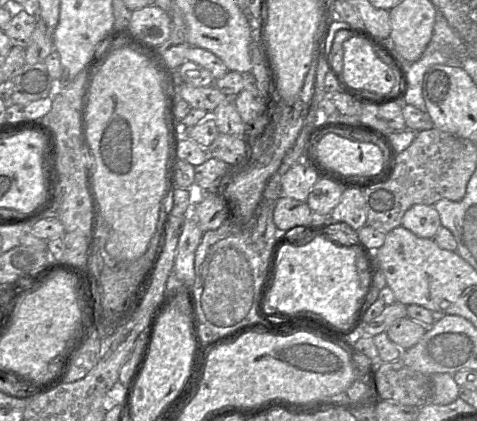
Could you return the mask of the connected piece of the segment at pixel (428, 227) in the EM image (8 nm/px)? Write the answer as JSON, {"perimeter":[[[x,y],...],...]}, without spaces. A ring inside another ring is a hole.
{"perimeter":[[[417,204],[405,212],[401,226],[420,238],[433,239],[442,225],[434,206]]]}

